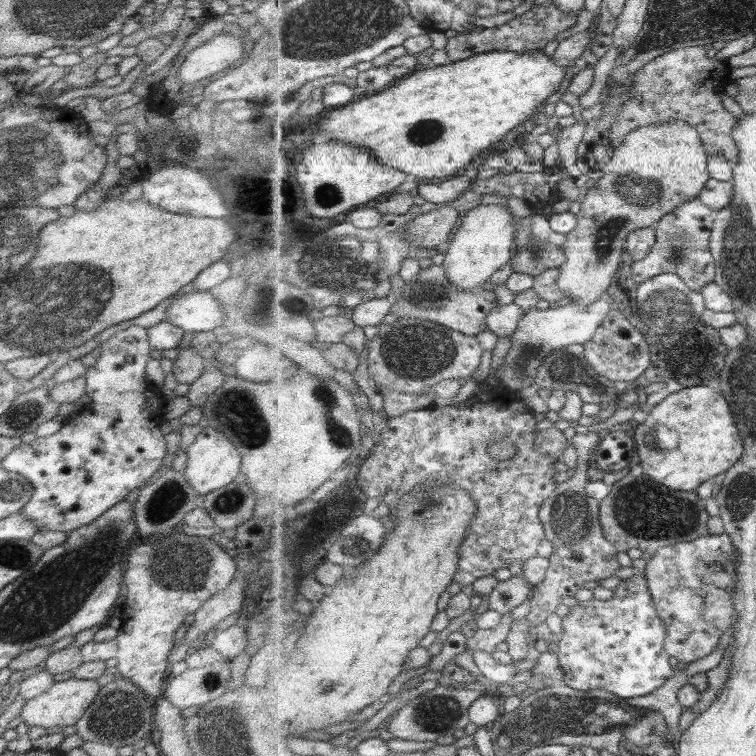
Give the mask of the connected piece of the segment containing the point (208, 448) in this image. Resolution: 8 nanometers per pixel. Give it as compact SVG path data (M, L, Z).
M203 425L202 430L186 449L188 463L184 472L190 487L201 497L218 488L231 484L241 472L241 457L238 450L220 430Z

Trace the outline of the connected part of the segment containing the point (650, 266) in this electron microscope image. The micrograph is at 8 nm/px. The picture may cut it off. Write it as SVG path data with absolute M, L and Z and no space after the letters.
M701 198L686 202L670 212L658 223L657 243L652 252L632 265L632 278L640 285L650 279L674 273L687 282L694 290L703 292L704 288L718 280L718 259L714 258L711 240L718 220L718 211L710 208Z

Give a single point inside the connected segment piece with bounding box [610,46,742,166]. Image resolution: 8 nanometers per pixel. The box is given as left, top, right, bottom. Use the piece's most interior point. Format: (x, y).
(687, 85)

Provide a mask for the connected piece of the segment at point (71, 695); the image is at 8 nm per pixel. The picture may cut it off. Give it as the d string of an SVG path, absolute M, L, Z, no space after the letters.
M71 677L67 680L56 681L43 692L27 700L23 706L20 717L23 722L31 726L43 726L44 728L54 728L54 726L66 727L76 724L78 719L86 712L86 709L96 700L100 692L100 684L97 680L80 680Z

